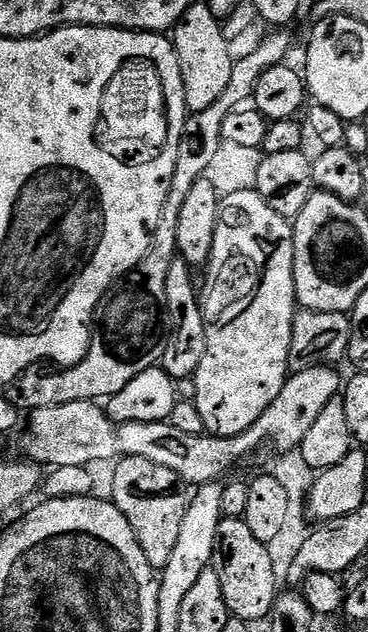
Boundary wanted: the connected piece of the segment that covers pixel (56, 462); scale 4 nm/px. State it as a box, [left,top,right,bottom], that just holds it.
[25,366,343,486]

